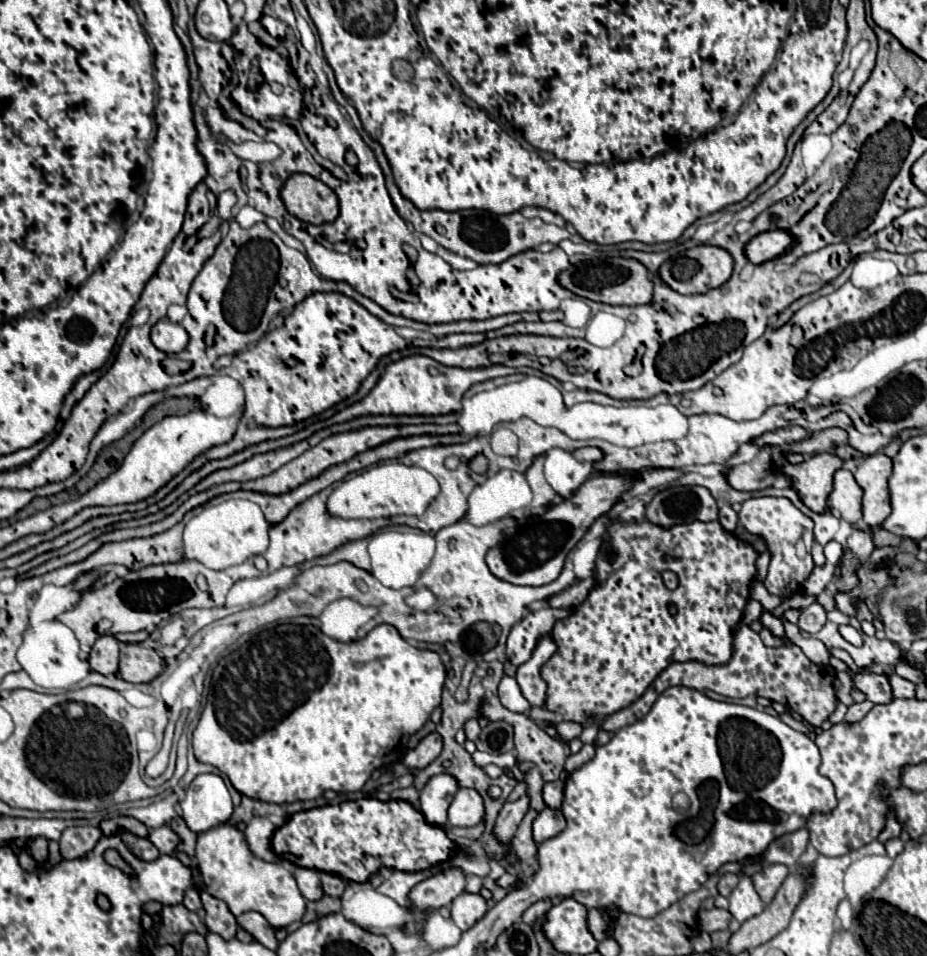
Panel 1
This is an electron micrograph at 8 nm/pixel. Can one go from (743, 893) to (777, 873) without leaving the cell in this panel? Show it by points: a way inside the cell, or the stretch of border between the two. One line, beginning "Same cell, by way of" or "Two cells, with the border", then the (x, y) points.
Two cells, with the border (751, 878), (752, 884), (755, 886), (755, 891), (759, 894), (761, 901), (763, 901), (764, 904), (766, 904)

